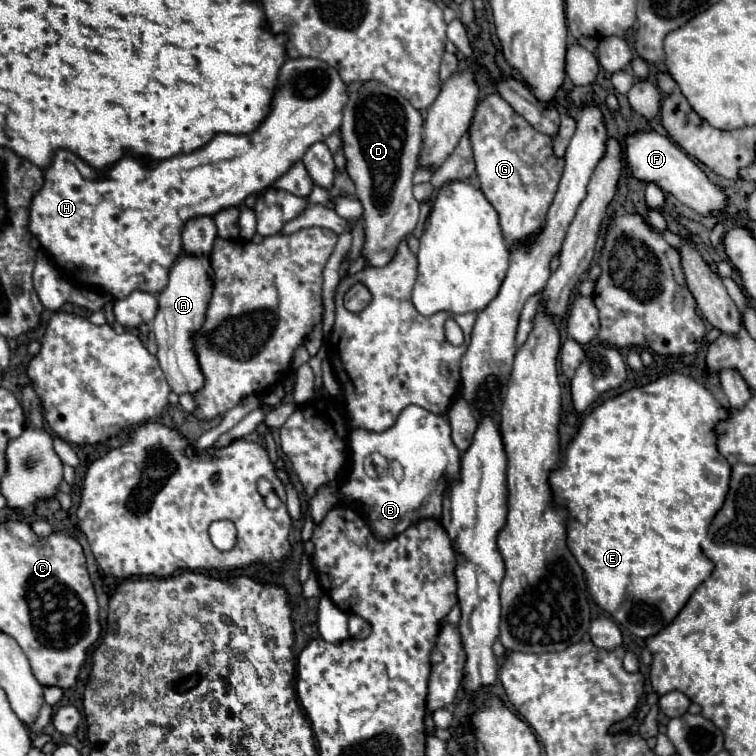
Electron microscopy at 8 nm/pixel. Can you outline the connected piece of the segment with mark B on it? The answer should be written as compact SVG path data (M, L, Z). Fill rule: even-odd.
M408 405L394 427L382 433L368 429L352 429L348 435L350 467L346 479L340 483L340 501L348 505L362 505L366 521L378 539L390 539L402 533L410 523L422 517L440 519L442 493L448 481L458 479L460 451L450 437L450 421L446 413L430 413L418 405ZM370 453L380 453L388 461L398 461L404 469L402 479L370 479L364 477L362 461Z

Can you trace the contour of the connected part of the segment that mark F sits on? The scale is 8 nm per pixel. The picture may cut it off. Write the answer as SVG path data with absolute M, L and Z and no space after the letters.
M646 129L646 131L636 131L632 135L626 135L624 141L626 141L624 145L626 163L638 181L658 185L662 191L672 193L678 201L692 207L700 215L716 215L726 209L724 191L712 181L708 181L704 171L668 137L656 133L654 129Z

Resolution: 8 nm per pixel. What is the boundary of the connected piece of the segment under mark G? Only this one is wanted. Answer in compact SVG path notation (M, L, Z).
M490 93L478 103L470 125L470 143L480 189L500 217L506 243L526 241L544 227L546 211L562 177L564 159L554 157L552 139L538 133L498 93Z

